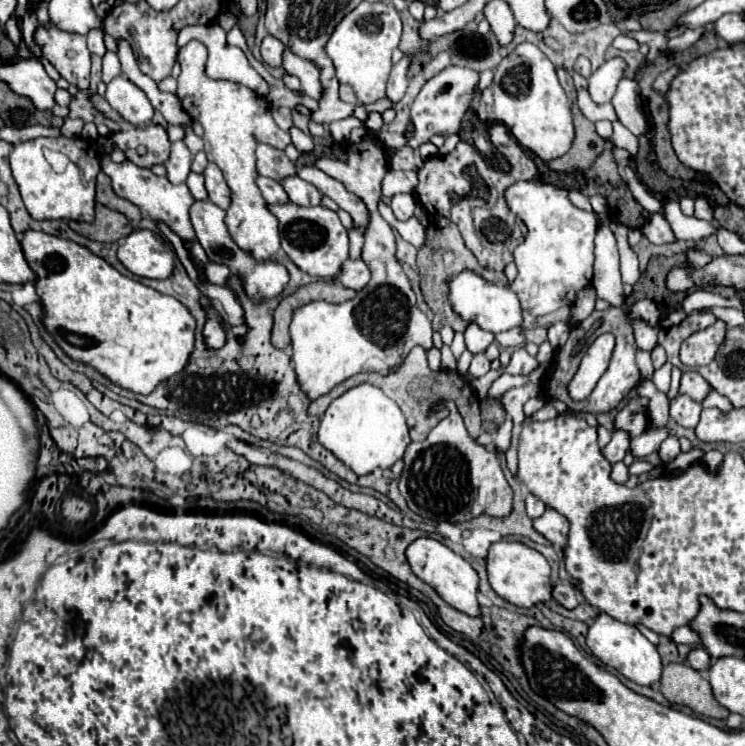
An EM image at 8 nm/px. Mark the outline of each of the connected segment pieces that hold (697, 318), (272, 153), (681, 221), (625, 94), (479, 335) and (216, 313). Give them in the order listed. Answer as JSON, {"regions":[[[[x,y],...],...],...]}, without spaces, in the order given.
{"regions":[[[[676,310],[676,312],[670,312],[666,318],[662,318],[658,324],[658,344],[666,350],[668,362],[672,366],[678,366],[682,372],[688,372],[688,366],[680,364],[680,358],[678,358],[680,344],[692,332],[696,332],[696,328],[706,328],[712,322],[714,322],[714,314],[710,310],[702,310],[702,312],[696,310],[690,314]]],[[[260,144],[256,148],[256,170],[260,176],[268,176],[272,180],[282,180],[286,176],[296,174],[296,166],[288,160],[284,150],[278,150],[268,144]]],[[[666,202],[664,212],[666,212],[666,220],[670,222],[674,236],[680,240],[698,242],[698,240],[704,240],[706,236],[716,232],[716,226],[712,222],[698,220],[694,216],[684,216],[678,202]]],[[[624,78],[618,84],[618,90],[612,98],[612,106],[616,108],[618,120],[634,134],[640,136],[646,132],[646,120],[638,112],[638,102],[636,102],[636,82],[632,78]]],[[[468,324],[468,328],[464,330],[464,338],[466,338],[466,348],[472,354],[480,354],[480,352],[486,352],[486,348],[492,344],[494,334],[484,332],[478,324]]],[[[204,294],[200,298],[200,306],[206,312],[206,324],[204,324],[204,330],[202,330],[204,342],[206,342],[208,348],[218,350],[218,348],[222,348],[226,344],[226,338],[228,338],[226,328],[222,324],[222,314],[220,314],[220,310],[216,310],[212,306],[212,300],[208,296],[204,296]]]]}

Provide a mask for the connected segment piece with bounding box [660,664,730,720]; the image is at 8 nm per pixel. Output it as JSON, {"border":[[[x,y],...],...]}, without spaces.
{"border":[[[668,664],[662,670],[660,692],[670,704],[684,704],[696,714],[706,718],[728,718],[728,710],[720,706],[712,694],[712,688],[698,670],[686,664]]]}

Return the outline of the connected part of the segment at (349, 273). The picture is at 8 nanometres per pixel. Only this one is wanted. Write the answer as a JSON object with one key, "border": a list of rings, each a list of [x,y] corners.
{"border":[[[346,260],[340,266],[340,274],[334,278],[334,282],[342,284],[344,288],[360,290],[364,284],[368,284],[368,268],[362,260]]]}

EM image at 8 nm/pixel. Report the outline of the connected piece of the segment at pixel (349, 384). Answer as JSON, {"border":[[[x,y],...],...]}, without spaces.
{"border":[[[416,346],[410,350],[410,354],[406,356],[406,360],[396,368],[392,370],[390,374],[382,376],[382,374],[376,374],[376,372],[362,372],[362,374],[354,374],[352,378],[340,382],[338,386],[334,386],[328,394],[316,398],[310,402],[308,406],[308,414],[310,416],[322,416],[326,412],[326,408],[330,406],[330,402],[334,398],[338,398],[340,394],[344,394],[346,390],[362,384],[362,382],[368,382],[368,384],[374,384],[378,386],[388,398],[392,398],[398,408],[402,410],[402,414],[406,416],[406,422],[408,422],[408,428],[410,428],[410,438],[412,440],[424,440],[428,436],[428,432],[442,420],[448,416],[448,410],[440,410],[438,414],[434,414],[432,418],[428,418],[428,406],[438,400],[438,398],[446,398],[446,400],[454,400],[456,406],[458,406],[458,412],[460,416],[464,418],[464,424],[466,424],[466,430],[472,438],[478,438],[478,434],[482,432],[480,428],[480,406],[478,406],[478,398],[476,394],[472,392],[470,384],[466,384],[466,380],[458,374],[458,372],[432,372],[426,364],[426,350],[422,346]]]}

